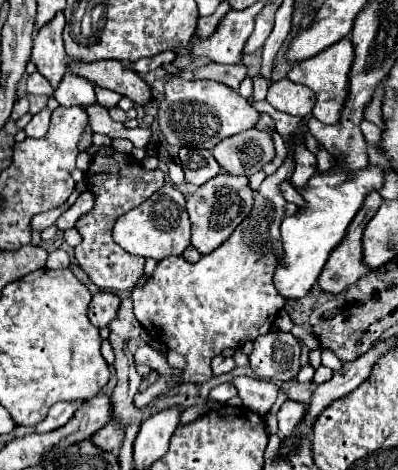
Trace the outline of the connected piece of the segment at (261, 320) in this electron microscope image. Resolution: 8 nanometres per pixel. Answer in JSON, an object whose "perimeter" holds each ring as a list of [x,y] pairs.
{"perimeter":[[[289,148],[281,168],[263,180],[251,214],[225,244],[201,256],[197,264],[189,264],[181,256],[161,260],[153,278],[143,288],[133,290],[137,320],[153,340],[169,348],[169,366],[183,370],[185,382],[201,384],[211,380],[211,358],[223,348],[239,350],[245,342],[269,332],[287,302],[273,286],[273,272],[283,252],[279,224],[287,216],[289,204],[281,192],[281,184],[291,180],[291,172],[295,170],[293,154]]]}

